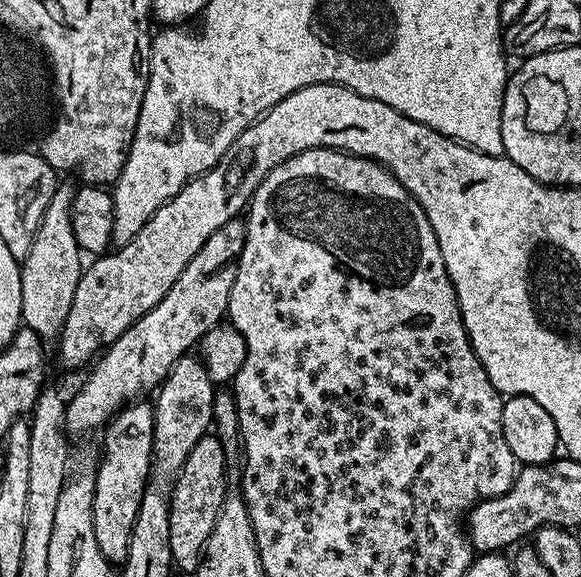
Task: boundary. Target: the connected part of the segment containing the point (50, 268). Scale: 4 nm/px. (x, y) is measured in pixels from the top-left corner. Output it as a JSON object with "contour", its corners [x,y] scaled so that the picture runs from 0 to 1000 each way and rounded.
{"contour":[[[103,317],[67,386],[53,432],[36,452],[36,544],[38,560],[57,572],[76,593],[93,591],[112,565],[119,530],[126,530],[126,510],[133,510],[133,489],[143,480],[145,452],[136,452],[139,432],[127,411],[122,354],[131,328]]]}

